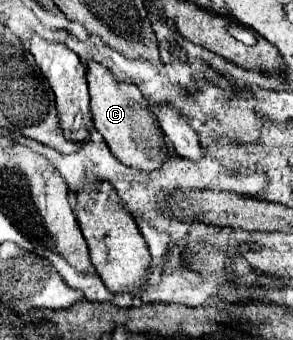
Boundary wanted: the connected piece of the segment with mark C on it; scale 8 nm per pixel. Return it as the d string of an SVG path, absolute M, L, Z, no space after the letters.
M90 60L86 68L88 68L92 120L96 130L104 136L106 144L114 152L114 156L122 164L138 170L146 170L146 172L158 170L164 158L170 156L170 148L164 138L164 132L158 126L156 116L148 110L148 100L142 96L136 84L116 80L106 66Z

